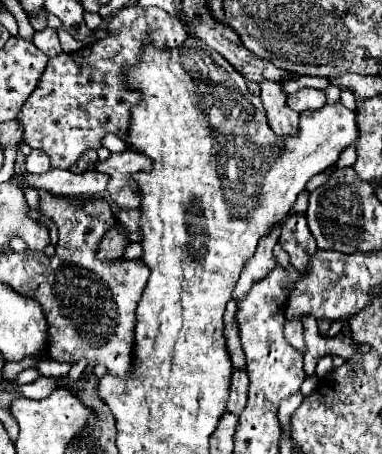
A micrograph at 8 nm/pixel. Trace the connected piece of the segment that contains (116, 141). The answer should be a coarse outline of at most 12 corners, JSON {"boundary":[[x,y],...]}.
{"boundary":[[112,133],[102,143],[111,153],[123,152],[126,145]]}

